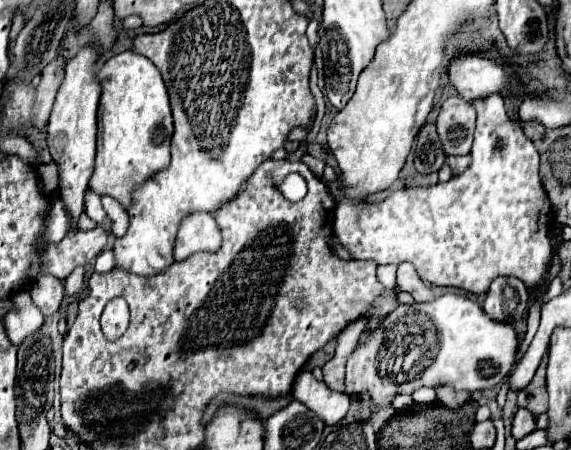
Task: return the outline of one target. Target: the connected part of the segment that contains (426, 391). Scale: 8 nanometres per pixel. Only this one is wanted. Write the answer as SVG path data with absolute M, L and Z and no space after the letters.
M422 387L414 392L412 395L413 400L416 404L420 405L434 405L438 402L436 392L434 390L434 388Z

